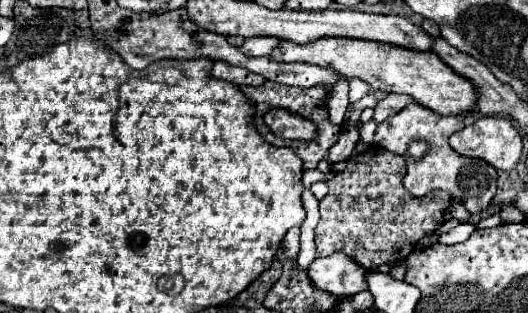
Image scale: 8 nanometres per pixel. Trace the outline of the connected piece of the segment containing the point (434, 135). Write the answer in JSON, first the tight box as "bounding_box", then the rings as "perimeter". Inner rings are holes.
{"bounding_box":[373,102,497,214],"perimeter":[[[413,102],[413,104],[405,106],[405,110],[401,110],[399,114],[381,122],[379,128],[375,130],[373,142],[377,146],[389,150],[389,152],[397,152],[401,156],[413,158],[413,160],[405,160],[407,162],[407,174],[403,178],[403,186],[407,188],[409,194],[425,196],[431,190],[447,190],[453,198],[459,198],[471,214],[479,214],[495,198],[497,170],[479,158],[467,158],[467,156],[453,152],[447,138],[453,132],[462,130],[463,126],[465,124],[461,118],[453,118],[453,116],[445,118],[445,116],[433,114],[433,110]],[[413,146],[421,148],[419,154],[411,150]]]}

